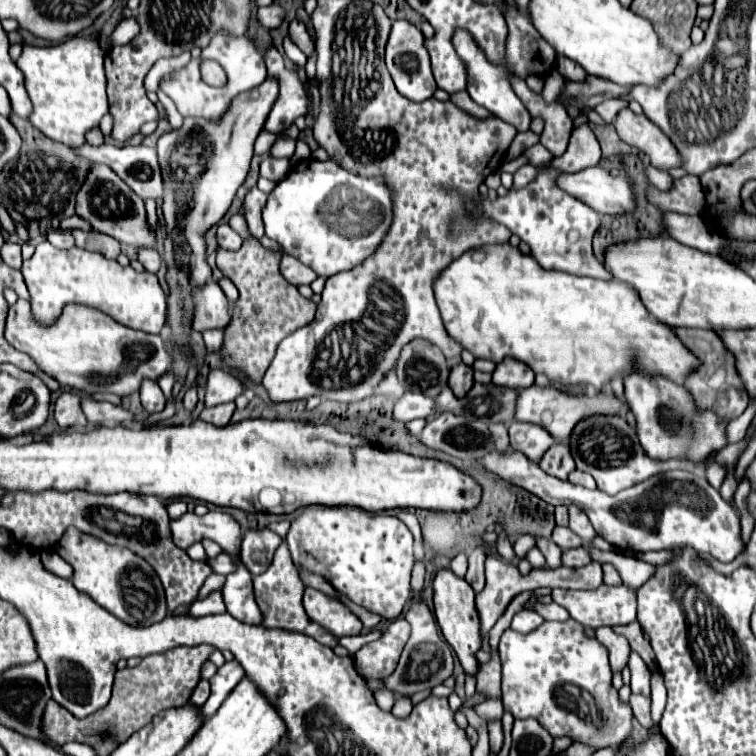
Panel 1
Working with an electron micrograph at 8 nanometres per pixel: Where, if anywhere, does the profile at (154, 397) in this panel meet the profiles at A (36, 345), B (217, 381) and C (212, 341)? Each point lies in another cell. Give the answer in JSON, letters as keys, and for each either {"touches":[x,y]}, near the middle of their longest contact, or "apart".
{"A":{"touches":[146,380]},"B":"apart","C":"apart"}

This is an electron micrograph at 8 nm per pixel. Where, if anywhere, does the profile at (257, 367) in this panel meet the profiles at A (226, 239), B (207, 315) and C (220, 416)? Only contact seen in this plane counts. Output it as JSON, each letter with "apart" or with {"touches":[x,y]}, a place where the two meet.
{"A":{"touches":[233,250]},"B":{"touches":[230,317]},"C":"apart"}

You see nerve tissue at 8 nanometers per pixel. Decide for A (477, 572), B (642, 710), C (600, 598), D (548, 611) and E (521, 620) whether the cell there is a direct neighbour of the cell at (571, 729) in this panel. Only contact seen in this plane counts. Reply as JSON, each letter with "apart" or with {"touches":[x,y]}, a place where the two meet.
{"A":"apart","B":{"touches":[630,708]},"C":{"touches":[577,621]},"D":{"touches":[558,621]},"E":{"touches":[527,632]}}

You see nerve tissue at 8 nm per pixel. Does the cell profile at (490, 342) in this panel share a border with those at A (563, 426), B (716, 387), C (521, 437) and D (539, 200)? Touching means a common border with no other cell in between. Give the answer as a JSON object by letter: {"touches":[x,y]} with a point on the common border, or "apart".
{"A":{"touches":[558,387]},"B":{"touches":[692,352]},"C":"apart","D":{"touches":[567,271]}}

